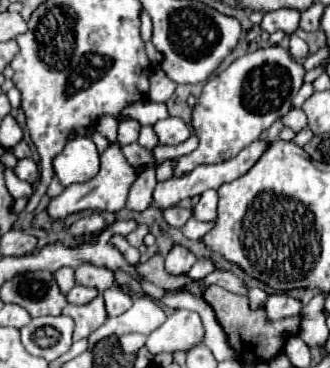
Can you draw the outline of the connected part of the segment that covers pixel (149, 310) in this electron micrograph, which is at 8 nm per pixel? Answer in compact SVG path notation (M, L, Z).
M137 298L127 312L123 312L121 316L109 318L101 328L97 328L89 336L89 348L93 348L95 342L99 342L101 338L107 338L111 334L115 334L115 336L123 336L129 332L151 334L163 322L165 322L165 312L155 302L145 300L145 298Z

